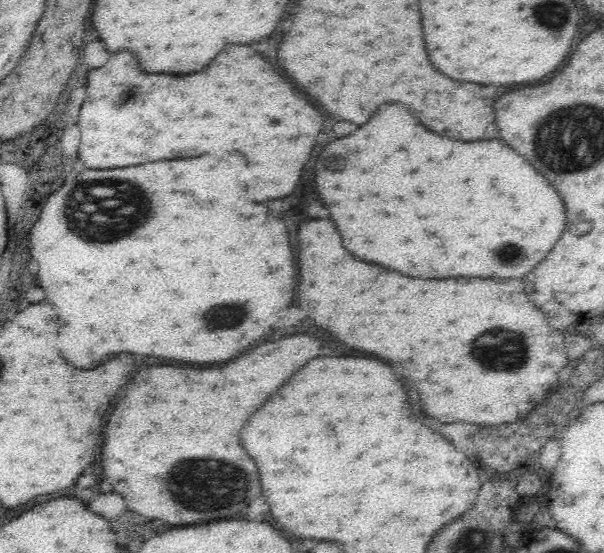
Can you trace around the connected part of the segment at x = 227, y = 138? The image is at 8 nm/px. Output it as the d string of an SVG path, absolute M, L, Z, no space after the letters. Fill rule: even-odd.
M226 45L226 47L222 49L222 53L220 53L208 67L204 67L204 69L198 71L198 73L190 73L190 75L166 75L166 73L156 73L156 75L154 75L154 73L144 73L144 71L140 71L138 57L130 57L130 55L134 55L134 53L130 53L130 51L120 51L120 53L116 53L114 57L110 57L110 61L108 61L104 67L94 69L94 71L88 73L88 87L86 87L86 89L88 89L88 97L86 97L86 101L82 103L82 111L80 111L80 119L78 119L80 137L82 137L82 141L80 141L80 159L84 161L84 165L86 165L88 169L114 169L114 167L128 167L128 165L152 163L152 161L174 161L174 159L190 159L190 157L204 157L204 155L210 155L210 157L226 157L226 161L230 161L230 165L234 165L234 167L240 171L240 175L238 175L238 187L242 189L242 191L240 191L240 193L242 193L242 199L248 199L248 201L252 201L254 205L262 205L262 203L264 203L266 207L268 207L267 203L272 200L272 218L280 219L280 221L284 223L292 254L294 258L298 258L298 239L295 232L300 222L312 220L312 217L310 217L306 211L308 211L308 207L310 207L312 201L319 199L319 196L316 195L316 188L313 188L315 186L315 173L313 172L316 157L322 152L326 145L325 142L316 142L317 144L312 150L312 145L314 145L314 141L316 141L316 135L318 135L320 129L322 129L322 117L320 117L318 109L314 109L314 105L310 105L310 103L306 103L306 99L302 99L302 95L296 93L296 89L294 89L292 85L290 85L290 91L288 91L288 83L286 83L284 77L270 77L270 73L276 73L276 69L274 69L264 57L260 57L254 49L250 49L248 45Z

